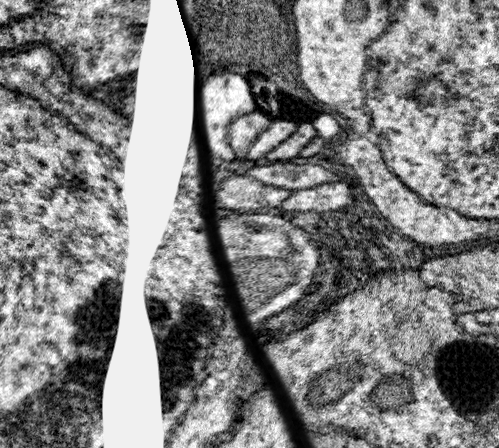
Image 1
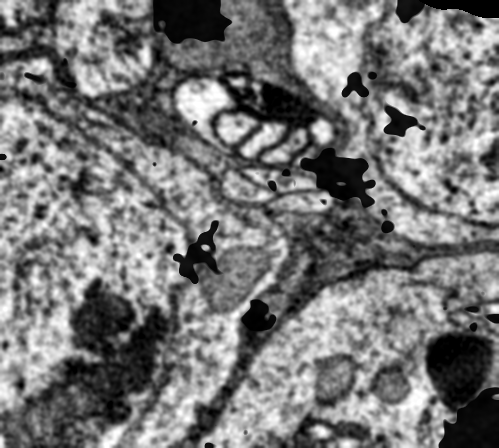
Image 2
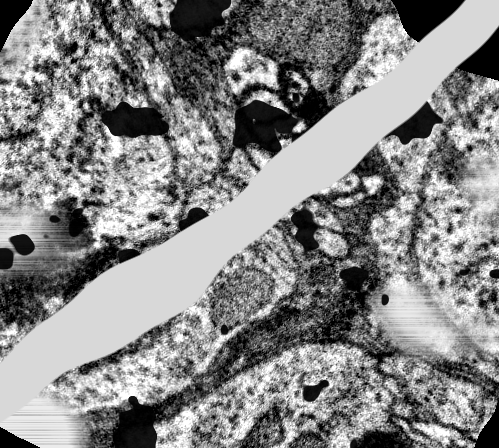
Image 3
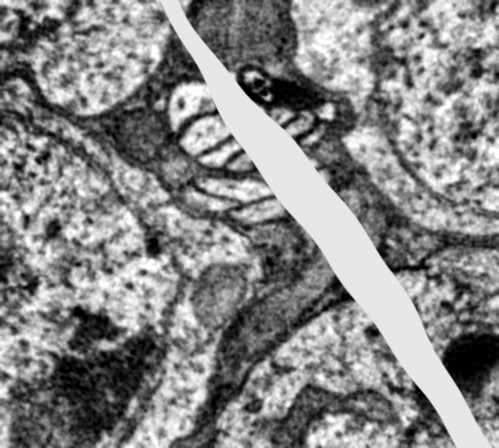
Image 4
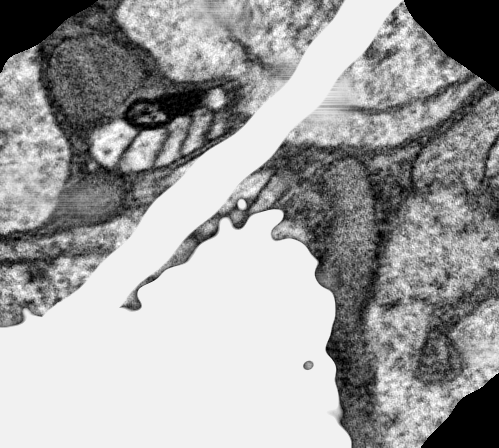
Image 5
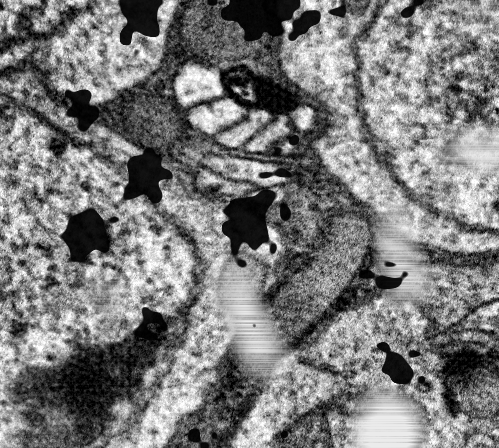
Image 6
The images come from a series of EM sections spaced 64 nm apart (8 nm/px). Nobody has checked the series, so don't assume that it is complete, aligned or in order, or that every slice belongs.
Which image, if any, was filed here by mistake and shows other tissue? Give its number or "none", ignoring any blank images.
none

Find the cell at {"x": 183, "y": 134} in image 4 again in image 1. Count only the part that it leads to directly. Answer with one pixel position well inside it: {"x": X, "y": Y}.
{"x": 244, "y": 131}

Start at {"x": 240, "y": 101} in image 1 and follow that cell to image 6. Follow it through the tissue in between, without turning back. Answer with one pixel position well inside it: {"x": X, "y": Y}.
{"x": 196, "y": 82}

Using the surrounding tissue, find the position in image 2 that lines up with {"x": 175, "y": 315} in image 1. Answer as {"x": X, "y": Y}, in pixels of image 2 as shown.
{"x": 138, "y": 317}

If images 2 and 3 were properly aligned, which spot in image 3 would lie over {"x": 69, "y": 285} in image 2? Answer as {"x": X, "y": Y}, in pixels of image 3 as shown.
{"x": 43, "y": 189}

